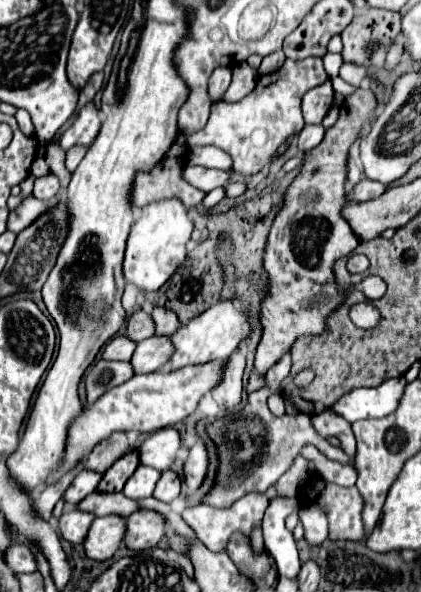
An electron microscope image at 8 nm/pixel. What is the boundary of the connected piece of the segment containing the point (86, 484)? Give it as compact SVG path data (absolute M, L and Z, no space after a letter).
M81 470L75 476L75 480L71 482L71 486L65 490L65 494L63 494L65 502L71 506L77 506L89 492L95 492L99 480L101 480L101 474L91 472L91 470Z

